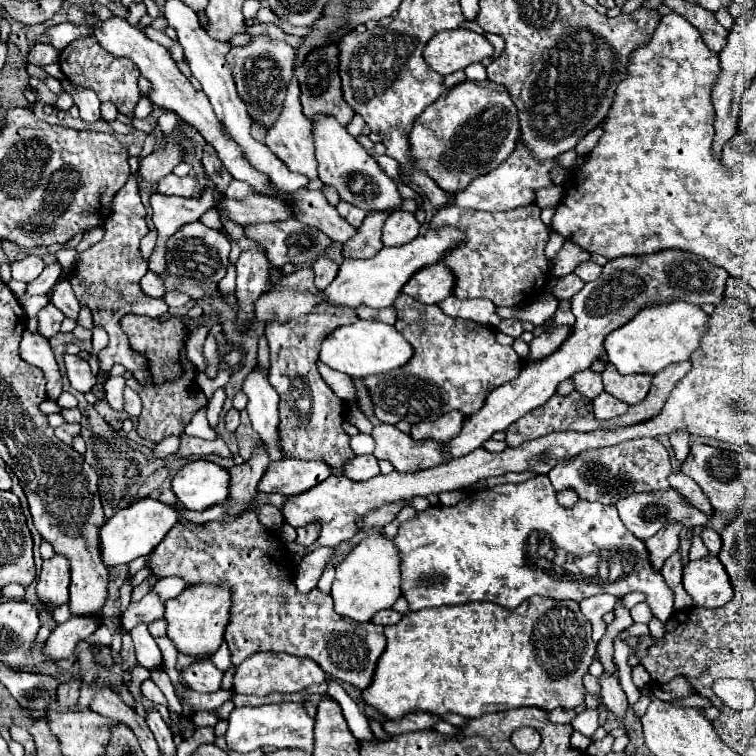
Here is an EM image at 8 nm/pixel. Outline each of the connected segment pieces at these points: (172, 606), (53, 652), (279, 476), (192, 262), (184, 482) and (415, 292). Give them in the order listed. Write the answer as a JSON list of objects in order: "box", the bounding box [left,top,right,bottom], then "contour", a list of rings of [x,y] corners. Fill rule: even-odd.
[{"box":[165,584,231,658],"contour":[[[193,584],[187,586],[177,598],[165,604],[167,636],[173,640],[175,648],[193,658],[211,658],[223,644],[225,628],[229,624],[231,592],[227,586],[215,584]]]},{"box":[43,616,99,660],"contour":[[[71,616],[65,624],[59,624],[51,636],[47,638],[47,644],[43,648],[43,654],[53,660],[65,660],[75,656],[77,644],[81,640],[85,640],[87,636],[91,636],[97,630],[99,622],[95,618],[87,618],[87,616]]]},{"box":[259,458,333,496],"contour":[[[295,458],[275,460],[267,466],[259,490],[261,492],[279,492],[285,496],[295,496],[295,492],[305,492],[315,484],[329,478],[333,472],[325,462],[305,462]]]},{"box":[167,222,231,284],"contour":[[[191,222],[181,226],[169,240],[167,240],[167,270],[175,276],[187,276],[187,278],[203,278],[203,282],[207,284],[217,284],[225,272],[227,272],[227,264],[229,264],[229,252],[231,252],[231,244],[229,238],[215,228],[205,226],[203,222]]]},{"box":[171,460,231,512],"contour":[[[193,460],[175,474],[171,490],[183,508],[201,512],[227,500],[231,490],[231,476],[227,468],[215,462]]]},{"box":[403,264,453,304],"contour":[[[433,264],[433,268],[421,268],[421,272],[405,284],[403,292],[423,304],[437,304],[453,294],[453,282],[453,272],[445,264]]]}]

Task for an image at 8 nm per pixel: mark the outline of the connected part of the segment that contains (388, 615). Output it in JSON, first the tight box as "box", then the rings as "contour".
{"box":[373,608,401,626],"contour":[[[393,608],[381,610],[381,612],[377,612],[377,616],[373,616],[373,622],[375,622],[375,624],[383,624],[383,626],[397,624],[399,620],[401,620],[401,614],[399,614],[399,612],[395,612]]]}

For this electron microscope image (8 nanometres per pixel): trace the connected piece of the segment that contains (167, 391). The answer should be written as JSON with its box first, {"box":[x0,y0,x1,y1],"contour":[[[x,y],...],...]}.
{"box":[121,314,205,442],"contour":[[[125,314],[121,320],[121,330],[129,336],[131,348],[149,358],[151,382],[145,384],[147,390],[141,394],[143,410],[137,418],[137,434],[153,442],[161,442],[167,436],[181,436],[195,412],[205,404],[205,396],[201,392],[197,396],[191,394],[191,386],[195,384],[195,366],[185,356],[184,335],[188,329],[180,318],[157,322],[149,316]]]}

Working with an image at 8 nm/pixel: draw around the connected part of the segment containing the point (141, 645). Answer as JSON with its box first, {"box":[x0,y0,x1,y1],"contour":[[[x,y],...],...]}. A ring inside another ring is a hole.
{"box":[131,624,163,670],"contour":[[[139,624],[131,630],[131,638],[135,644],[135,654],[137,654],[137,662],[149,670],[159,668],[163,658],[159,652],[159,646],[155,642],[155,638],[151,636],[147,624]]]}

